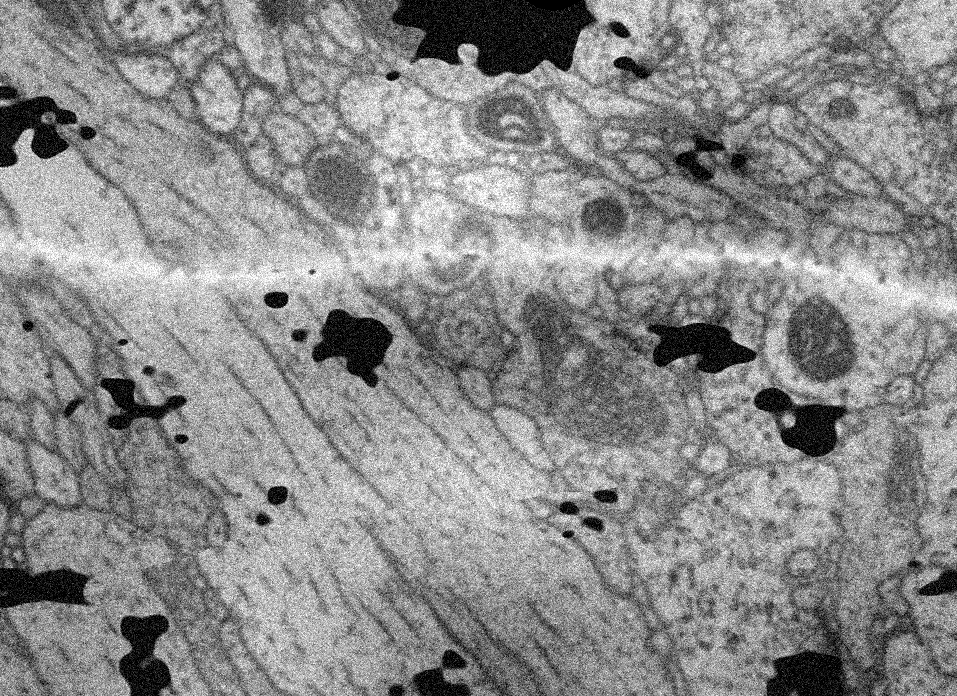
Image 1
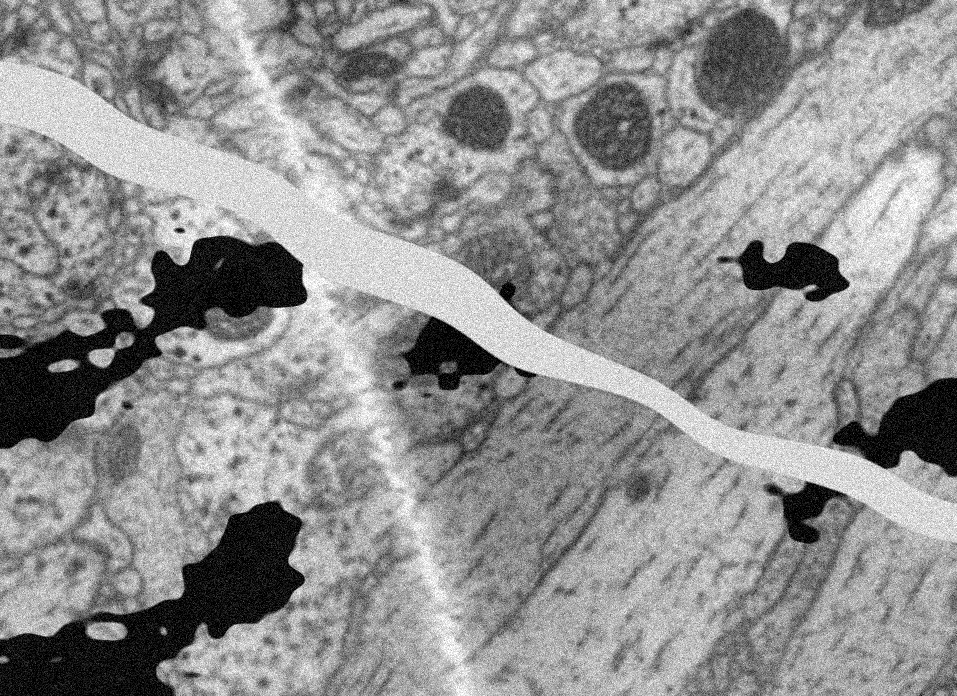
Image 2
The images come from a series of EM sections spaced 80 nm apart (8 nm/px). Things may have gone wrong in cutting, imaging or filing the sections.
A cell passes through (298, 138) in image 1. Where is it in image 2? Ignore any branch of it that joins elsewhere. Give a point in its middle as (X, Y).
(809, 1)

